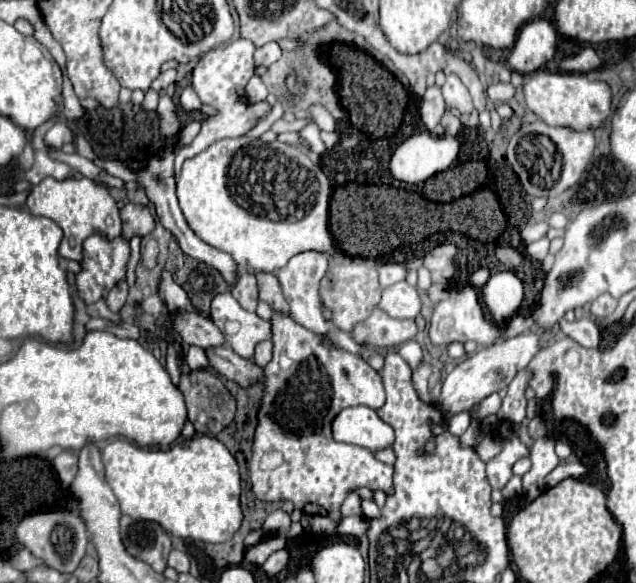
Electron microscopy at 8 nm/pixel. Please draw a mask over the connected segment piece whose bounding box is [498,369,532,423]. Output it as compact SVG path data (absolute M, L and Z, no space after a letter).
M522 369L516 379L508 385L508 395L502 401L498 419L510 419L510 423L520 423L526 417L526 387L532 379L530 369Z

